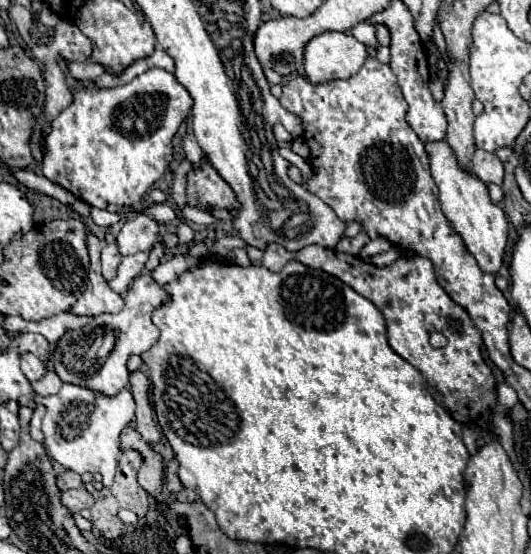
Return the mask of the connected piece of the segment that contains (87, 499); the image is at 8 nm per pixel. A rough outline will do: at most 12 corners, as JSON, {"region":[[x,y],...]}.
{"region":[[85,488],[61,492],[61,504],[71,512],[93,506]]}

